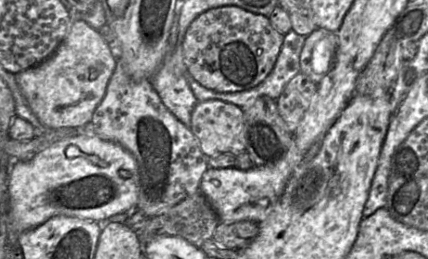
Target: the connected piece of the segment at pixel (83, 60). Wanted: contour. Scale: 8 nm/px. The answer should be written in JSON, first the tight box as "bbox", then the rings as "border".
{"bbox":[16,20,117,129],"border":[[[72,20],[68,33],[55,52],[36,66],[16,75],[30,109],[49,129],[83,129],[102,101],[116,68],[117,52],[82,20]]]}

